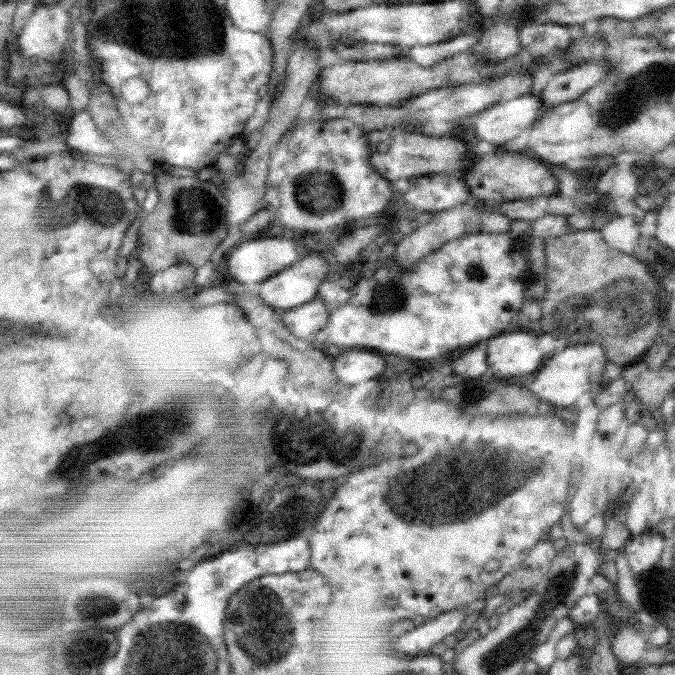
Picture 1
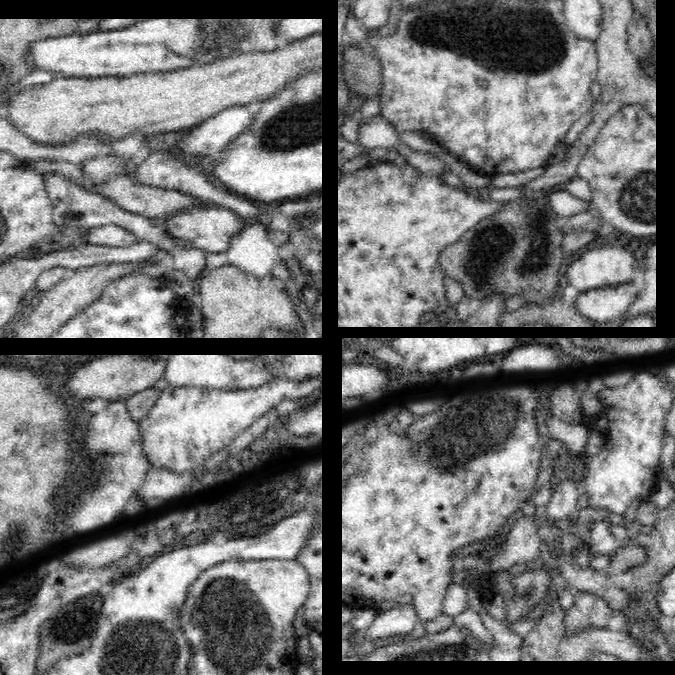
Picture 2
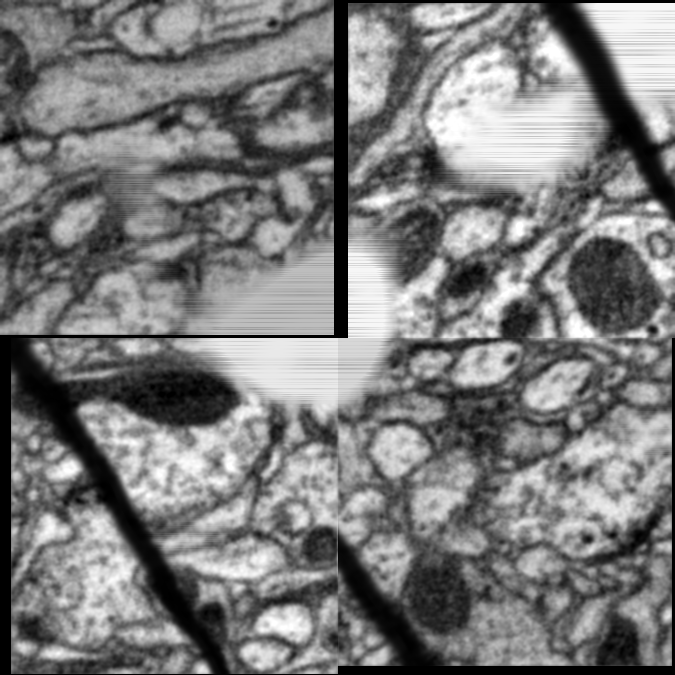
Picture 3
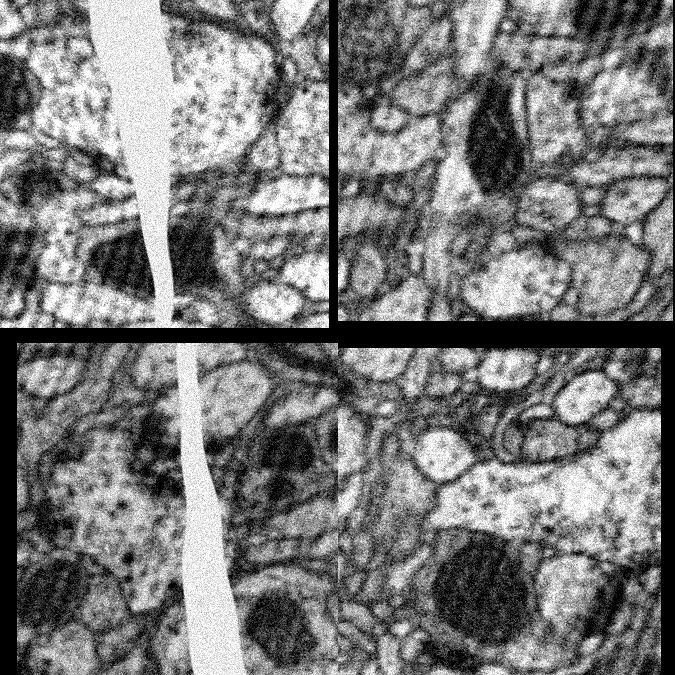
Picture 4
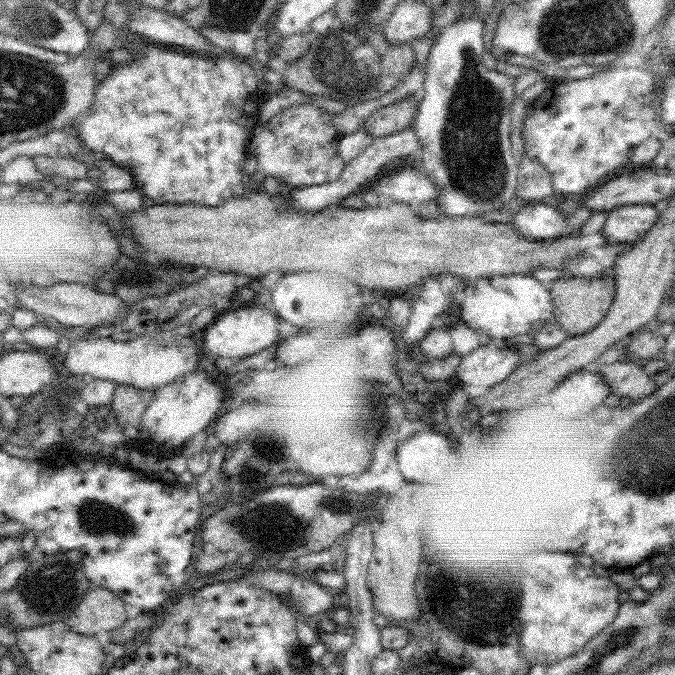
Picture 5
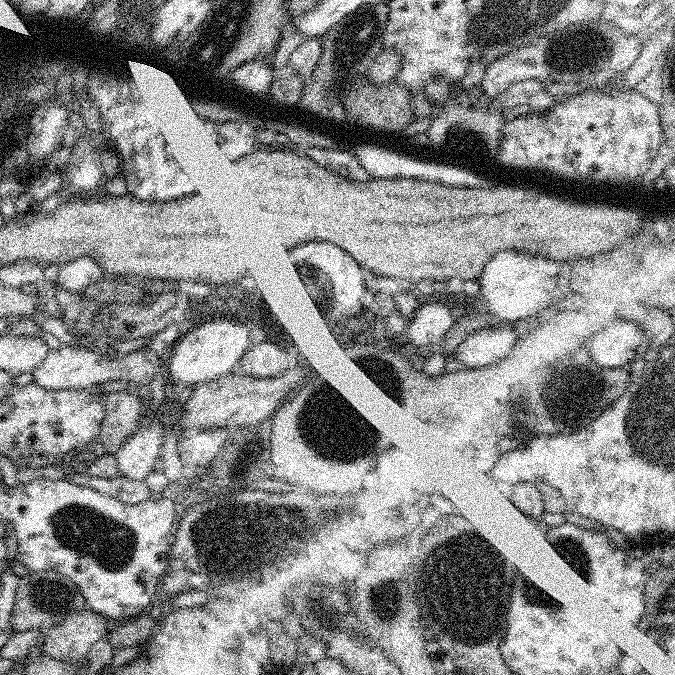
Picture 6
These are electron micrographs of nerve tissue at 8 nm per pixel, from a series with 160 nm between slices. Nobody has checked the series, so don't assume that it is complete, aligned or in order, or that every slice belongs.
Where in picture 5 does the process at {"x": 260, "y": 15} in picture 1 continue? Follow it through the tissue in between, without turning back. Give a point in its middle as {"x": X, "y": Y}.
{"x": 297, "y": 13}

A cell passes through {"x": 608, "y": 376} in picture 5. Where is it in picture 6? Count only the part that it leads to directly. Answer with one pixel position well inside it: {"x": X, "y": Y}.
{"x": 661, "y": 328}

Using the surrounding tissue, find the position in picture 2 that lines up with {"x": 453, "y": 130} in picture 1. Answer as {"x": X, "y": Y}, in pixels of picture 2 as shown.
{"x": 111, "y": 162}

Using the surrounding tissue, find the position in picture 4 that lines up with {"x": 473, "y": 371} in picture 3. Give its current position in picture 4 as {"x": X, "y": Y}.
{"x": 507, "y": 374}

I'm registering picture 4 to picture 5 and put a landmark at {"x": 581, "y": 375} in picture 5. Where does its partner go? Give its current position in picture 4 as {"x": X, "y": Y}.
{"x": 589, "y": 381}

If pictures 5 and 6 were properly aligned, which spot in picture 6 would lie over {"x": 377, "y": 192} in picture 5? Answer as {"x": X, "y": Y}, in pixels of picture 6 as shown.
{"x": 384, "y": 162}

